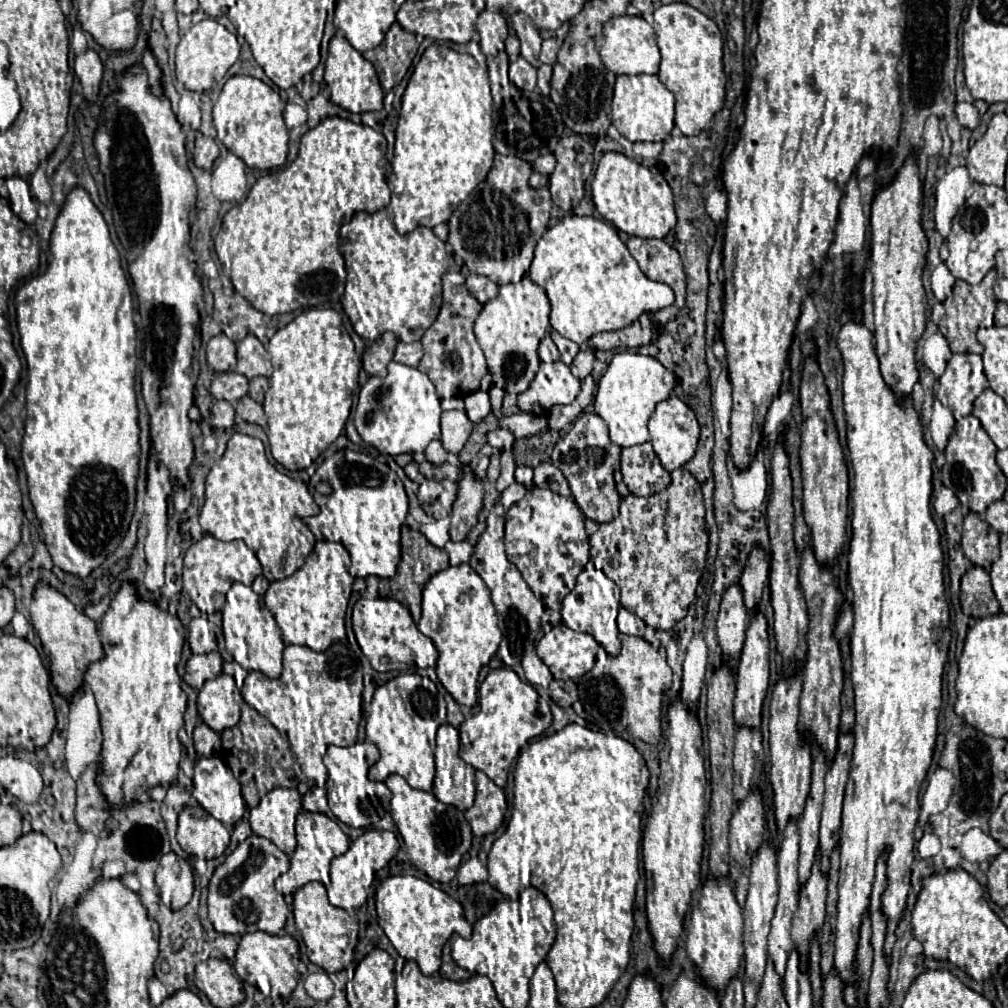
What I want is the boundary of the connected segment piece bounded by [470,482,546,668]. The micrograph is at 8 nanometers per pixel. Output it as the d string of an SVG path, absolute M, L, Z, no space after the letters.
M510 484L500 500L492 506L490 516L488 516L488 526L484 530L484 534L480 536L480 542L474 546L474 554L470 558L470 566L480 574L480 578L486 582L486 586L492 592L492 602L496 606L496 614L498 614L498 628L502 630L502 642L500 642L500 650L498 656L504 660L504 664L508 668L520 666L522 658L534 652L536 646L536 636L540 632L540 618L544 614L544 606L542 602L532 594L532 590L528 588L528 584L524 582L522 574L518 572L518 568L508 562L506 552L504 552L504 516L508 512L508 508L522 500L526 496L528 488L524 484Z

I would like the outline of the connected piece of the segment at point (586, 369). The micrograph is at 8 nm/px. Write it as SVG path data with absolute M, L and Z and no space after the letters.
M580 350L570 368L578 380L584 380L592 372L592 364L594 364L594 352L592 350Z

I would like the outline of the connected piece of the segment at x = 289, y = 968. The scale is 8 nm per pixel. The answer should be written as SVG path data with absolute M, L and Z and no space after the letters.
M254 932L240 938L233 967L242 981L256 986L265 997L284 1000L298 984L300 961L298 942L292 936L268 936L266 932Z

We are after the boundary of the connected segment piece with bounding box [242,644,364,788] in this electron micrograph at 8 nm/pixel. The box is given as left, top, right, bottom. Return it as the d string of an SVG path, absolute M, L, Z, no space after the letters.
M334 644L328 648L328 654L304 646L286 646L282 676L272 680L264 674L250 672L244 680L242 696L246 704L270 720L277 730L286 730L303 774L314 785L324 788L328 770L322 758L330 744L352 746L356 742L363 690L362 664L348 646Z

